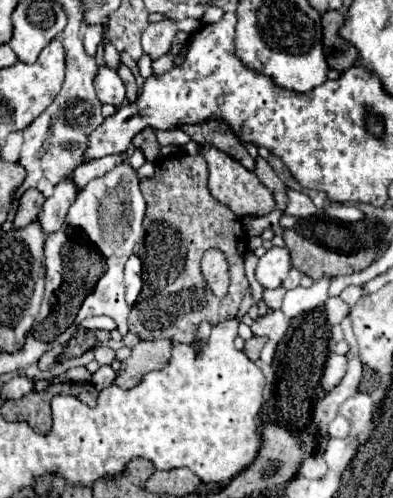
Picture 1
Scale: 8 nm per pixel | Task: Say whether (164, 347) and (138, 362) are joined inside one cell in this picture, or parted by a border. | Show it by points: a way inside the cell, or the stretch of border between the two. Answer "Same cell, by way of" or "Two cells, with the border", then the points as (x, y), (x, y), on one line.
Same cell, by way of (151, 354)

